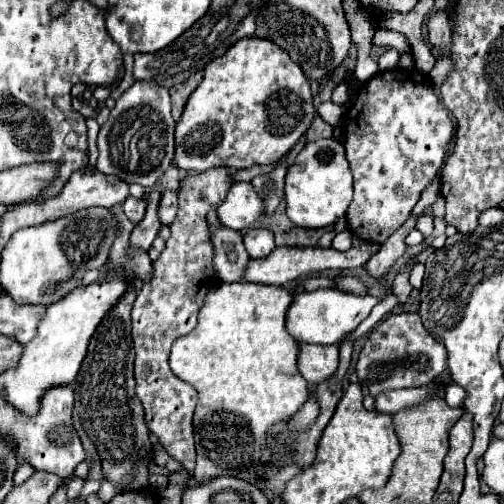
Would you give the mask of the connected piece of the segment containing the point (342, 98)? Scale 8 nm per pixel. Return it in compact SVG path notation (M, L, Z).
M345 82L337 84L337 88L333 90L333 96L331 96L331 100L333 100L335 104L339 104L339 106L347 104L347 102L351 100L351 90L349 90L349 86L347 86Z

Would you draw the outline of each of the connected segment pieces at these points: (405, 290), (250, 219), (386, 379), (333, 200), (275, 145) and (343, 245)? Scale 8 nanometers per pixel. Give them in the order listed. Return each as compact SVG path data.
M403 270L401 274L397 274L395 278L395 294L399 296L399 302L407 302L407 296L411 292L411 284L409 284L409 270Z
M235 182L225 202L217 208L217 216L221 224L227 228L233 230L249 228L263 216L263 198L255 194L253 184Z
M401 312L387 316L381 324L377 324L371 330L359 354L355 370L359 380L371 392L371 396L377 396L393 388L413 388L431 384L439 378L445 366L447 366L445 346L423 328L415 312Z
M323 138L315 142L307 142L305 148L295 158L295 164L287 170L285 178L285 202L287 202L287 216L301 228L327 228L333 226L339 218L345 216L347 206L353 198L353 176L349 170L349 162L345 158L345 148L335 138Z
M247 36L235 42L231 50L205 66L205 76L199 88L187 100L187 106L175 126L175 156L173 164L185 172L205 172L215 166L233 170L255 164L273 164L301 138L315 116L309 82L289 54L267 38Z
M343 230L343 232L339 232L335 238L333 238L333 248L337 248L337 250L349 250L351 248L351 232L349 230Z

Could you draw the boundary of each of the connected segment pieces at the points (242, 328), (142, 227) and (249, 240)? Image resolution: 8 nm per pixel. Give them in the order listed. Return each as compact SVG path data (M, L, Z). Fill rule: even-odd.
M253 282L217 284L207 294L207 300L199 310L199 322L195 330L173 342L169 366L175 376L189 382L199 394L193 418L197 450L197 466L193 470L193 478L197 482L209 482L219 476L241 478L281 500L287 482L303 472L291 462L283 466L261 462L261 450L269 426L293 416L309 398L309 384L297 368L299 342L295 342L295 338L291 338L285 330L285 314L291 302L293 294L281 286L265 286Z
M153 188L149 198L147 198L147 212L145 218L135 226L135 230L131 232L131 246L135 246L135 250L149 250L151 242L155 240L157 232L159 232L159 216L157 216L157 202L161 198L161 190Z
M251 228L243 242L251 258L263 258L275 248L275 234L269 228Z

